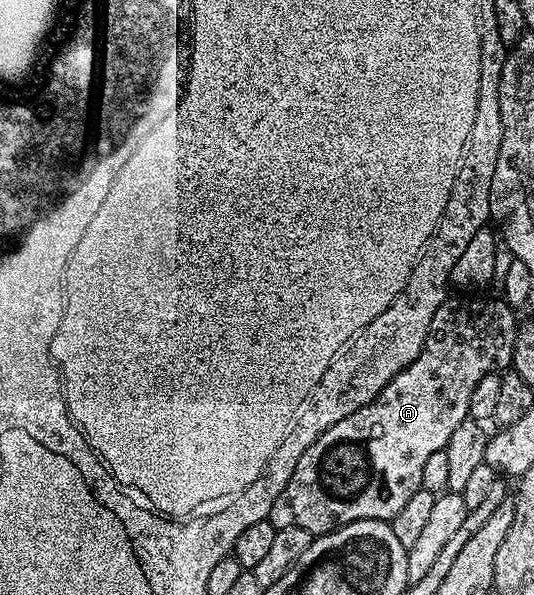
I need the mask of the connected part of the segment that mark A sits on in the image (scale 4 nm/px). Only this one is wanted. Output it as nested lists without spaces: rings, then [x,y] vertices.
[[[467,294],[454,296],[437,306],[437,314],[433,314],[433,322],[429,322],[431,332],[415,361],[397,373],[377,399],[349,414],[349,418],[341,418],[341,422],[329,426],[329,430],[322,432],[313,446],[301,454],[289,482],[285,482],[285,490],[281,490],[277,502],[273,502],[269,517],[272,526],[301,526],[301,530],[309,530],[312,537],[317,537],[358,520],[389,522],[401,506],[413,498],[415,491],[423,487],[421,473],[425,471],[425,461],[432,454],[444,451],[453,430],[468,419],[469,398],[473,398],[477,382],[490,372],[510,369],[513,358],[516,309],[502,298],[470,300]]]

